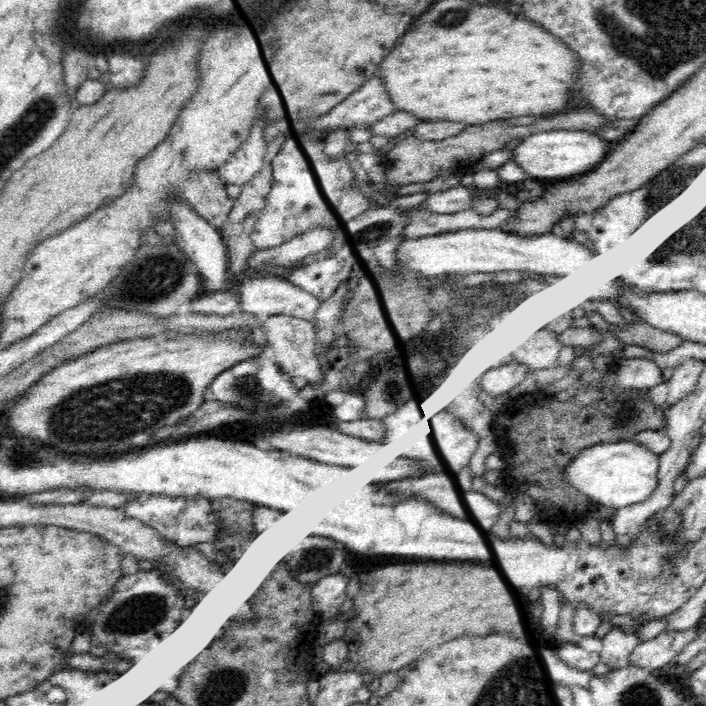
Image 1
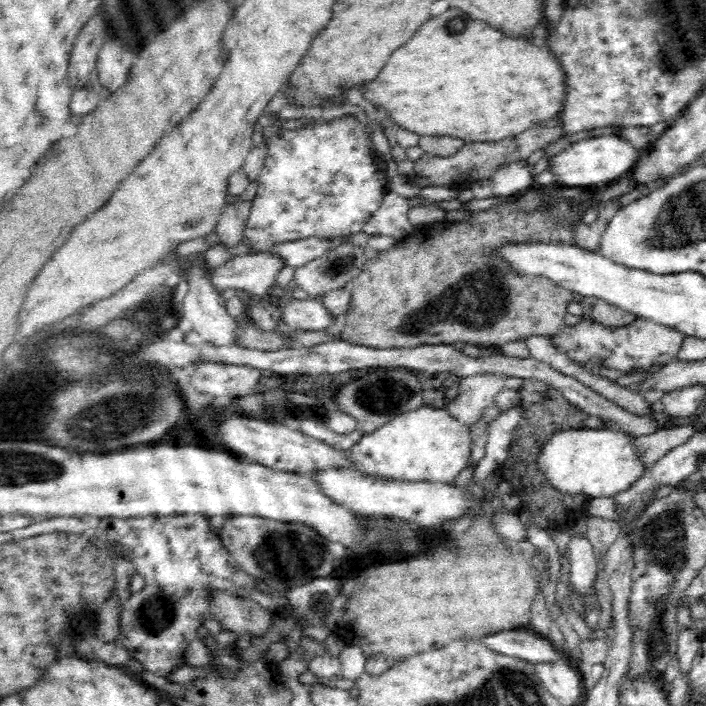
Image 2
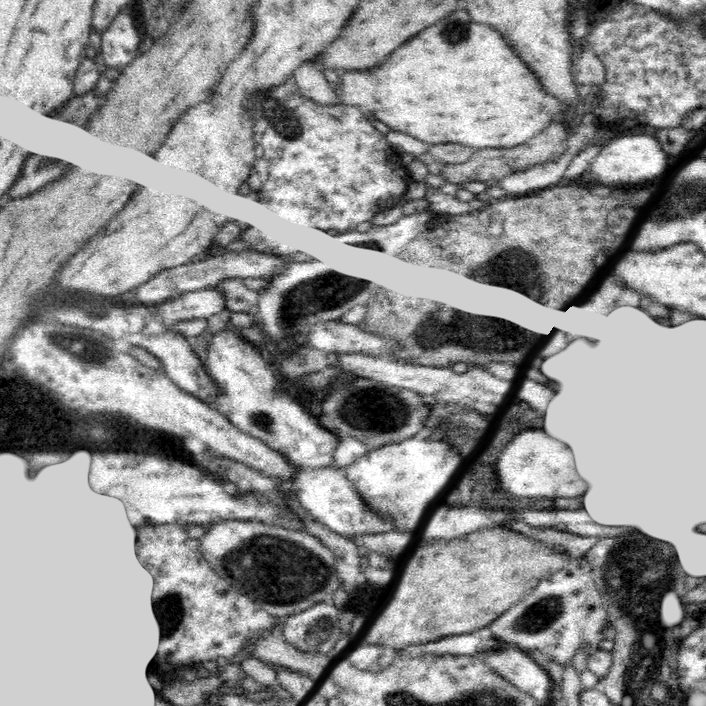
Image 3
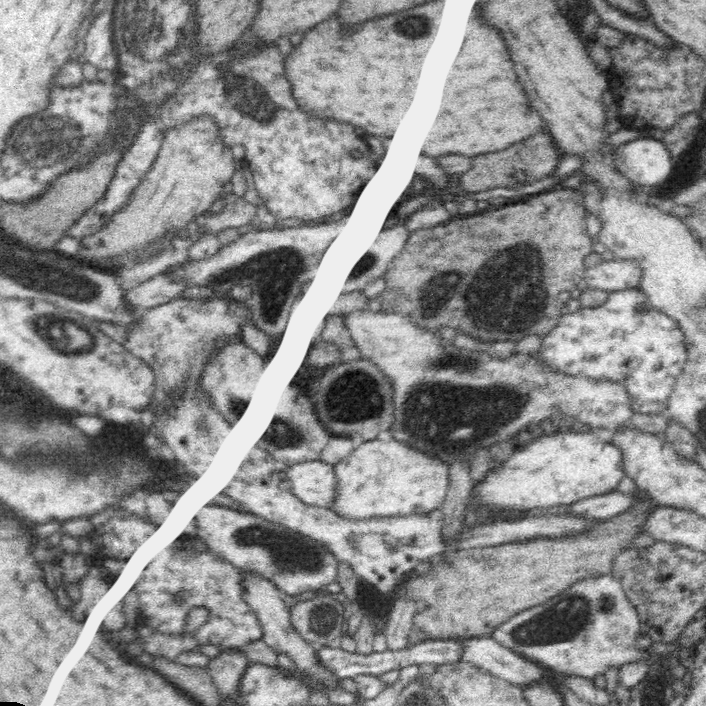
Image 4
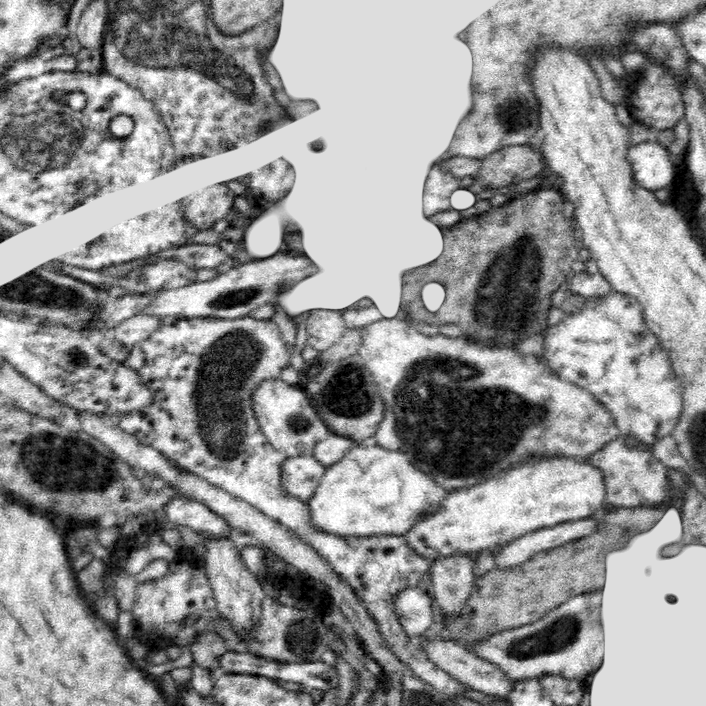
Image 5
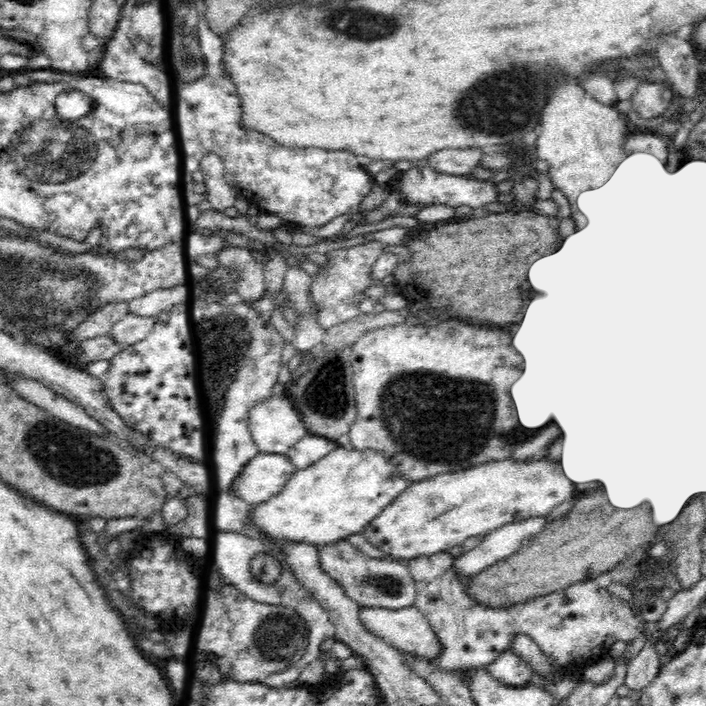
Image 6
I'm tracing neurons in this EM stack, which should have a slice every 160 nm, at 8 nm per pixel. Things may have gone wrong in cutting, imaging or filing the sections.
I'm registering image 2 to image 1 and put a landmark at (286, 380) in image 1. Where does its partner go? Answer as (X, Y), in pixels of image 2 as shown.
(284, 391)

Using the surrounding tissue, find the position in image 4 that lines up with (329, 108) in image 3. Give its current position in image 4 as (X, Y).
(308, 97)

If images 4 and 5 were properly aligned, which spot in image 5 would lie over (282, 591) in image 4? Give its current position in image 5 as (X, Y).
(267, 596)

